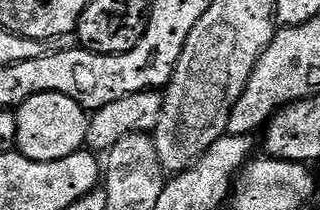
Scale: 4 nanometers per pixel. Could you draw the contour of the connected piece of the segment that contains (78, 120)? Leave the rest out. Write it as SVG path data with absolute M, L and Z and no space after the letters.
M43 92L31 96L22 106L16 107L17 144L16 153L27 156L27 160L50 162L63 160L63 156L78 154L85 146L90 111L79 105L71 96L59 92Z

